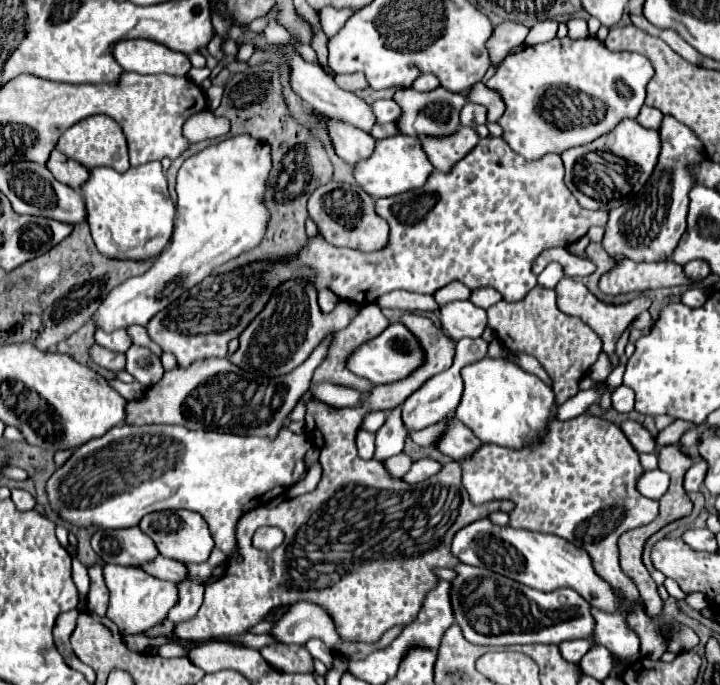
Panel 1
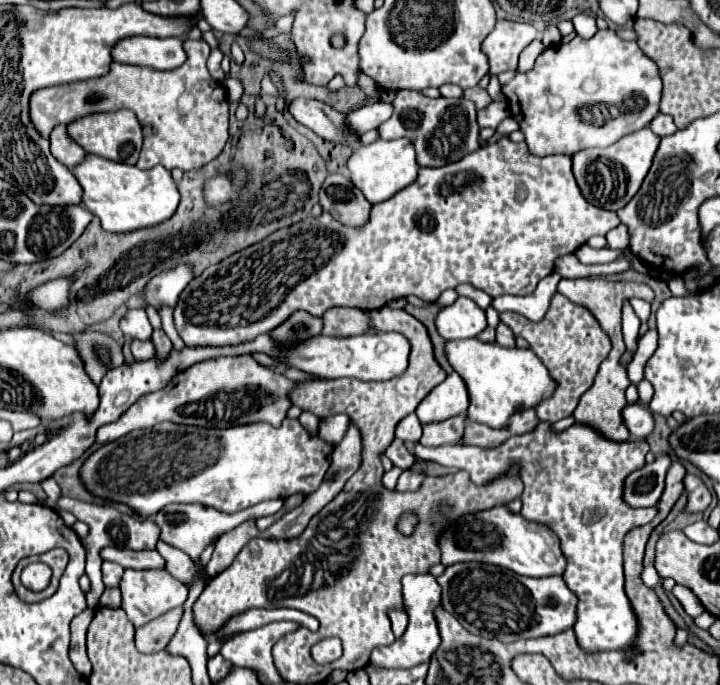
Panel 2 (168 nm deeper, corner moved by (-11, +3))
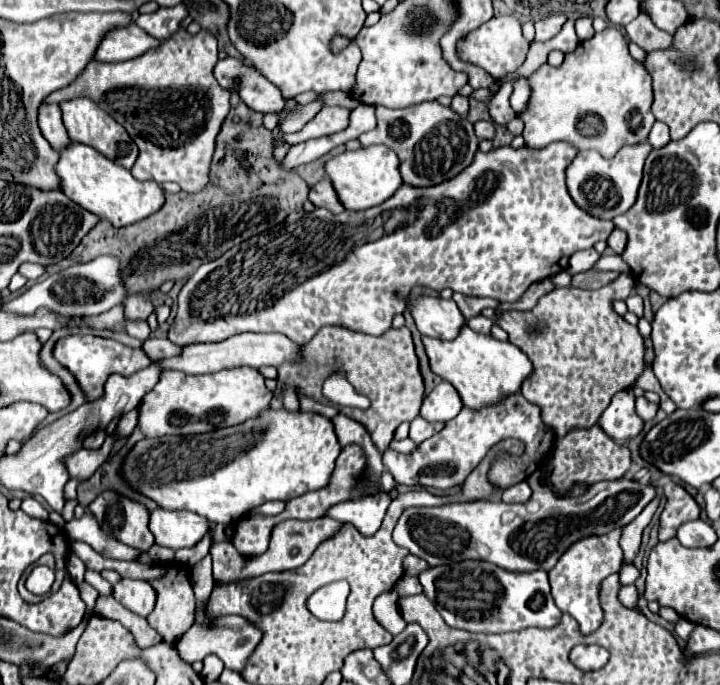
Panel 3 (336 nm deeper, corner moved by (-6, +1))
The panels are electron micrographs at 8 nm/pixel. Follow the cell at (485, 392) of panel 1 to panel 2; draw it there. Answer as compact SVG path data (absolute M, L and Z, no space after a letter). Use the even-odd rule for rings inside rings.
M473 337L465 341L447 341L445 357L451 363L453 371L457 371L459 377L467 383L467 417L489 427L505 427L515 411L537 407L537 403L549 397L555 389L547 367L531 349L507 349L497 343L483 343Z

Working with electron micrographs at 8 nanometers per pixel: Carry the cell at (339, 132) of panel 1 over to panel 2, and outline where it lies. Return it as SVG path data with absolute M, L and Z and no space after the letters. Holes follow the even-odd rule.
M291 99L287 109L297 123L303 123L305 127L313 129L317 135L321 135L327 141L343 143L343 145L357 143L357 135L345 135L343 137L343 131L337 131L339 127L343 127L345 113L339 113L339 111L335 111L333 107L329 107L321 101Z

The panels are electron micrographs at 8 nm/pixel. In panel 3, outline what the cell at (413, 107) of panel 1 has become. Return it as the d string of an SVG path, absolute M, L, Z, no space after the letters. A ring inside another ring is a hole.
M424 101L404 109L388 109L378 105L376 119L378 125L358 137L362 147L380 143L396 151L400 157L400 175L404 183L414 187L436 185L458 175L472 163L472 157L478 151L478 137L474 135L472 123L436 101Z

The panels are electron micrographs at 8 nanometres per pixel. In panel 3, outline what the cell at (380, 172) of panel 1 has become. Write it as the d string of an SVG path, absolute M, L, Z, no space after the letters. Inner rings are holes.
M374 145L374 147L362 147L358 151L344 151L342 155L332 157L326 163L326 173L334 183L334 189L342 205L352 211L362 211L384 203L388 197L396 193L396 189L402 185L398 165L400 165L398 155L392 149L386 149L386 145Z

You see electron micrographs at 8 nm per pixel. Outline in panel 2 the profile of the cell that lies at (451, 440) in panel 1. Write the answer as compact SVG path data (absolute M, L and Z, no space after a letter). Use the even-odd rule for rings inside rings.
M457 415L439 423L423 425L423 435L419 443L425 447L439 447L439 445L455 445L463 437L465 429L465 415Z

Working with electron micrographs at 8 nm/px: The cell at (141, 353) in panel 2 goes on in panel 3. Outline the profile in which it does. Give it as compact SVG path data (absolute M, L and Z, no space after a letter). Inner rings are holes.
M150 337L144 341L142 349L146 351L146 355L152 359L152 361L158 361L158 359L164 359L164 357L174 357L180 353L180 347L170 343L168 339L156 339L156 337Z

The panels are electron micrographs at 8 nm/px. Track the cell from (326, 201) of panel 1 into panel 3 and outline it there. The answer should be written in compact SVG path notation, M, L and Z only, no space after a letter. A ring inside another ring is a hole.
M328 179L318 181L312 189L310 189L310 197L308 197L316 207L324 207L330 209L332 213L342 213L344 205L338 201L338 195L334 193L334 185Z

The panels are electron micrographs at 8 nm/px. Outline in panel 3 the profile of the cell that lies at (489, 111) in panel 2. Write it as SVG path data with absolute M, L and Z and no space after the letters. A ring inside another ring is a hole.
M476 121L474 129L476 129L476 135L480 139L492 139L494 137L494 125L492 125L492 121Z

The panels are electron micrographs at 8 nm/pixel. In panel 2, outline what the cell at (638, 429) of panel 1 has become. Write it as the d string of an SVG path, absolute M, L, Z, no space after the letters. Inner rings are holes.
M627 403L621 411L621 417L629 433L637 439L645 439L653 431L653 413L637 403Z

